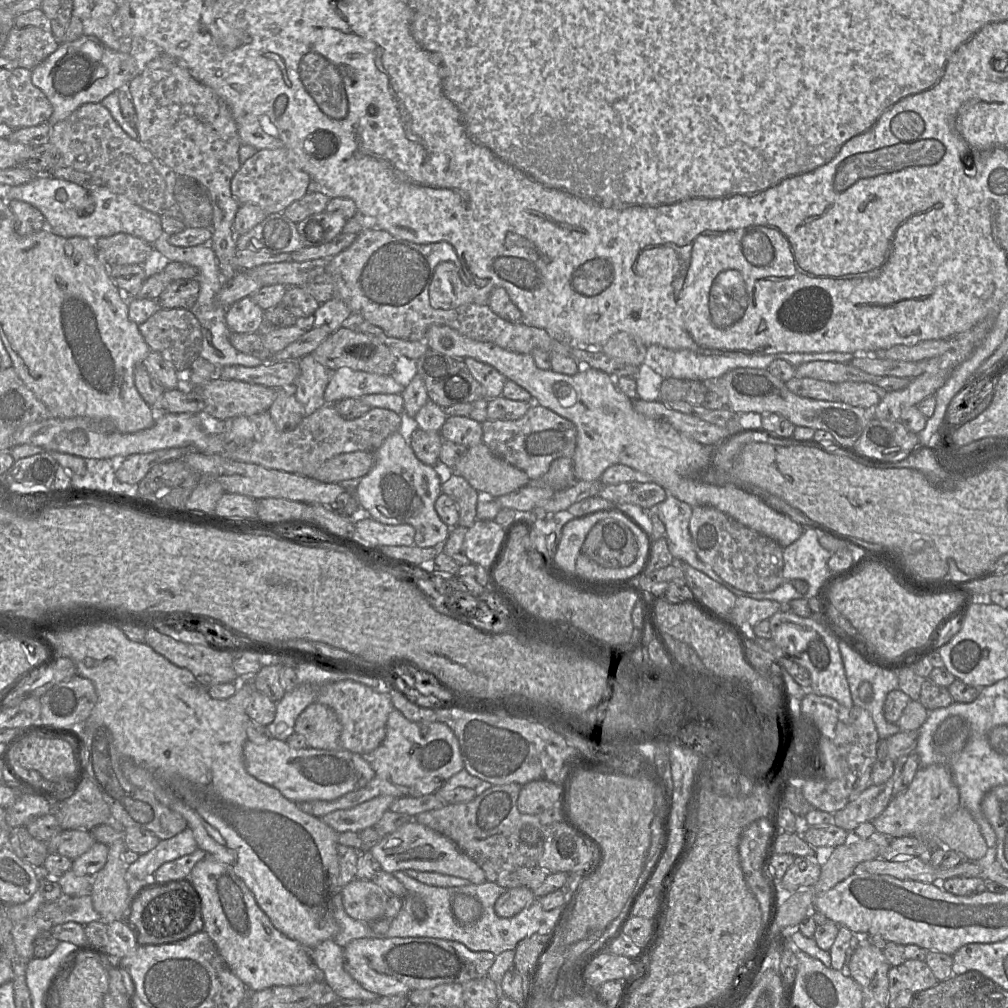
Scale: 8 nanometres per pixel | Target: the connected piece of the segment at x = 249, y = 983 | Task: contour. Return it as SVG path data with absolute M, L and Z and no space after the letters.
M206 855L193 867L188 878L200 899L204 931L249 992L325 981L325 974L312 960L310 950L272 924L230 865Z

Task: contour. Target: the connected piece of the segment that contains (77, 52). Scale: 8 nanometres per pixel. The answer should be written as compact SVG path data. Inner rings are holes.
M82 35L72 42L62 42L41 64L31 71L31 80L50 101L53 113L50 125L66 119L83 104L101 103L109 94L125 87L138 74L130 53L114 51L93 36Z

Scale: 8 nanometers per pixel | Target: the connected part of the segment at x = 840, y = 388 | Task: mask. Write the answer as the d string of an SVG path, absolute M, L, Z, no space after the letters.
M845 381L834 384L839 401L867 410L872 410L887 393L883 388L867 382Z

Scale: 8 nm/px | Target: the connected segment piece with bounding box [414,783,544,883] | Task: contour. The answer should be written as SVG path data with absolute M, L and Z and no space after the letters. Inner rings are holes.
M491 785L467 803L445 804L418 814L414 819L448 837L485 872L487 881L495 882L503 873L521 867L538 866L543 852L544 826L537 815L520 813L517 798L522 785Z

